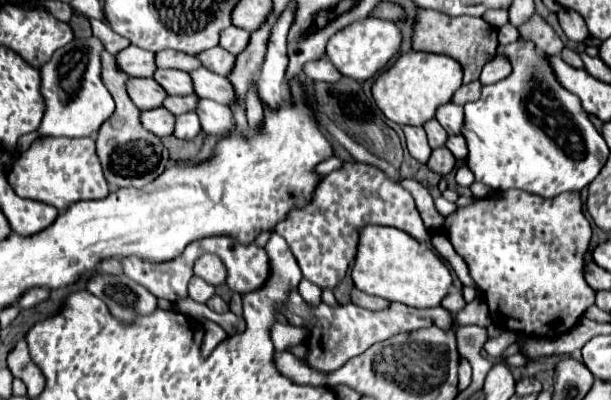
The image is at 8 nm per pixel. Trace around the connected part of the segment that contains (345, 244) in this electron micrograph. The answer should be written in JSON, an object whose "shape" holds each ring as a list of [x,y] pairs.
{"shape":[[[345,161],[337,171],[323,175],[311,201],[301,209],[293,207],[287,217],[275,225],[275,233],[287,241],[305,279],[319,287],[333,289],[345,277],[357,251],[359,229],[365,225],[389,225],[409,233],[417,241],[431,239],[431,231],[425,229],[413,195],[399,183],[387,179],[377,167],[357,161]]]}

